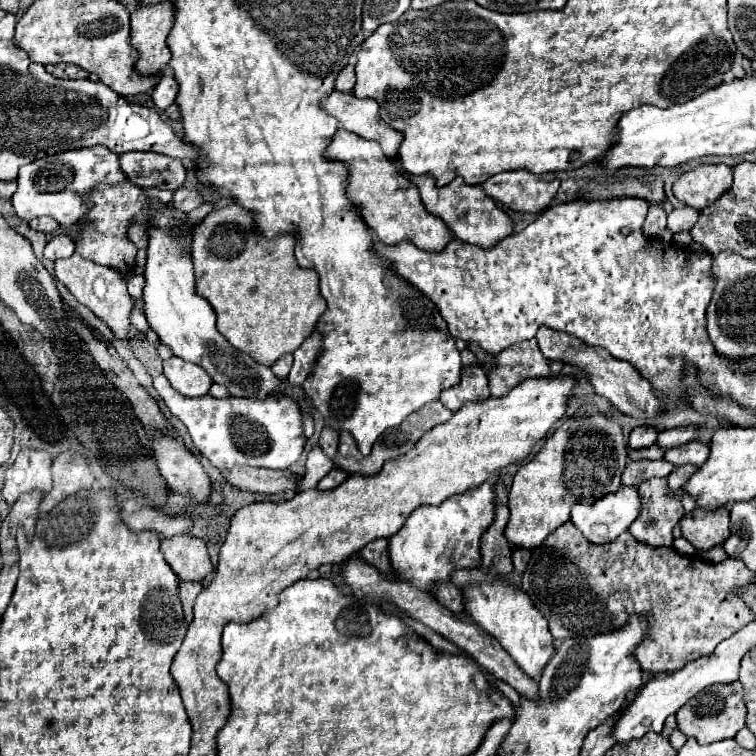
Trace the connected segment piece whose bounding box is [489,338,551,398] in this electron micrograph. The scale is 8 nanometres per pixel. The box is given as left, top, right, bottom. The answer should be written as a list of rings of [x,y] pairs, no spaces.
[[[523,340],[497,354],[497,368],[489,374],[491,396],[501,398],[525,378],[549,376],[549,362],[539,352],[537,340]]]

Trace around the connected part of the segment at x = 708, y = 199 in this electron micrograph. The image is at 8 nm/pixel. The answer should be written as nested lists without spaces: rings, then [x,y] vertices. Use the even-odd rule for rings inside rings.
[[[701,164],[681,174],[673,194],[685,206],[703,210],[719,200],[733,184],[733,168],[727,164]]]

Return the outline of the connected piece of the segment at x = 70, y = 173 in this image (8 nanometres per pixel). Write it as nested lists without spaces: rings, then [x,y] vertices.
[[[91,146],[91,148],[75,148],[63,150],[53,156],[39,158],[31,164],[19,168],[17,192],[11,198],[11,204],[19,218],[25,222],[41,216],[55,218],[61,228],[71,228],[79,224],[89,214],[89,196],[97,184],[121,184],[127,182],[127,174],[121,170],[119,154],[111,152],[107,146]]]

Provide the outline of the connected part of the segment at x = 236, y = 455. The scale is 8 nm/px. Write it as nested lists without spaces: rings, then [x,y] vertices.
[[[163,374],[153,378],[153,388],[159,392],[171,414],[187,426],[195,448],[217,468],[231,468],[239,464],[285,470],[301,458],[307,438],[303,434],[299,406],[287,394],[271,394],[265,398],[231,396],[221,400],[209,394],[187,398],[175,392]]]

